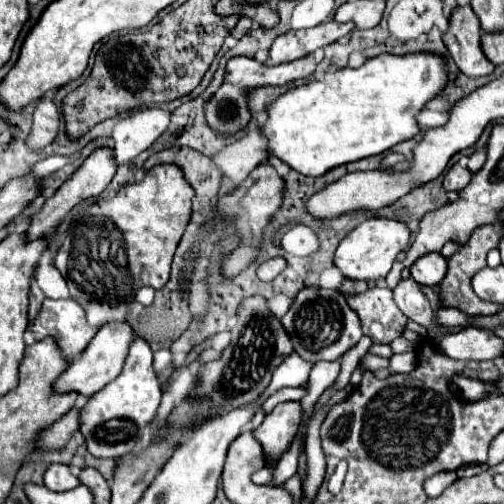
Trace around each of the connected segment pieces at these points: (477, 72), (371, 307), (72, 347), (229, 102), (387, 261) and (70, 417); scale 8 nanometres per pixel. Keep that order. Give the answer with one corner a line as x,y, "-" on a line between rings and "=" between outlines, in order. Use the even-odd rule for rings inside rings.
464,5
452,11
448,31
442,35
448,53
452,53
458,69
468,77
484,77
494,71
494,65
482,53
480,31
482,27
476,13
470,5
=
370,287
368,291
350,297
348,305
358,313
364,335
372,337
372,343
392,343
402,335
408,317
396,307
392,291
382,287
=
44,299
40,313
30,325
34,339
46,339
52,337
56,343
60,343
60,351
64,359
74,361
86,345
92,341
96,327
88,325
86,313
74,299
=
306,55
298,61
288,61
288,63
282,63
282,65
276,65
276,67
268,67
268,65
262,65
250,57
234,57
228,61
226,65
226,79
222,83
222,87
216,91
216,95
204,105
206,109
206,121
208,125
214,129
214,131
220,131
220,133
234,133
242,127
246,127
246,123
250,121
250,111
246,107
246,89
252,89
252,87
260,87
260,85
284,85
284,83
290,83
290,81
296,81
296,79
306,79
314,73
316,69
316,61
312,55
=
384,217
366,219
338,245
334,255
334,265
342,271
346,279
366,281
366,283
378,281
388,275
398,253
408,247
408,237
410,237
408,227
396,219
384,219
=
74,407
60,421
56,421
52,427
40,433
42,439
38,443
38,451
54,451
64,447
66,441
74,435
74,431
78,431
78,423
80,423
80,409

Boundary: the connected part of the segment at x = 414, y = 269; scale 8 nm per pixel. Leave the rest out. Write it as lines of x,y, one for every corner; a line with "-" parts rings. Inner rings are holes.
426,253
410,267
410,273
420,285
438,285
446,275
446,267
448,263
440,253

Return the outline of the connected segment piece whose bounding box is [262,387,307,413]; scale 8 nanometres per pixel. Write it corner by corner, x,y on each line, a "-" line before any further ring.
302,387
283,388
276,391
274,395
270,395
270,397
268,397
268,399
262,403
262,409
264,409
266,413
270,413
274,405
287,401
300,401
306,395
306,393
307,390

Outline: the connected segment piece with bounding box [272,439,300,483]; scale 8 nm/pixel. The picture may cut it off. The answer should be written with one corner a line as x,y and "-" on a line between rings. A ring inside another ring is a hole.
294,439
290,445
290,453
286,451
282,461
278,463
278,467
272,469
272,481
286,481
288,477
292,477
298,469
298,455
300,455
300,441

